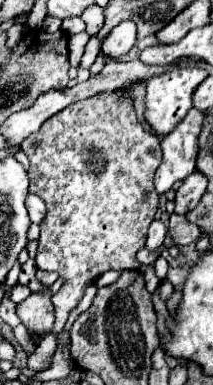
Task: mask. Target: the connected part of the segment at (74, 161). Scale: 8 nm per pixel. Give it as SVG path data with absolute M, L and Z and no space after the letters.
M102 92L86 98L84 102L74 102L48 118L36 134L30 134L20 144L20 150L30 160L30 192L40 196L48 206L48 214L40 224L36 266L40 270L58 272L62 278L66 278L62 290L52 296L56 316L50 330L52 334L62 332L70 310L82 298L86 284L94 282L106 270L140 268L136 252L146 246L146 232L158 210L154 172L162 160L160 140L142 128L134 110L134 102L118 102L118 98L126 98L126 94Z

